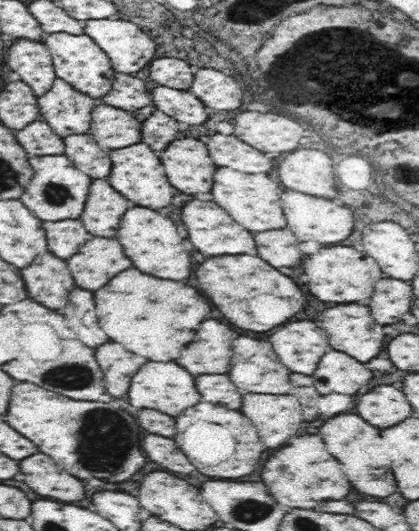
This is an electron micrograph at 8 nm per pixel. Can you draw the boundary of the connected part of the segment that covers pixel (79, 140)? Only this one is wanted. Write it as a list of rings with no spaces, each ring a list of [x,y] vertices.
[[[91,133],[65,137],[65,155],[75,163],[77,171],[91,175],[93,181],[107,179],[107,175],[111,175],[113,171],[113,161],[109,161],[109,153],[105,153],[105,149],[97,145]]]

